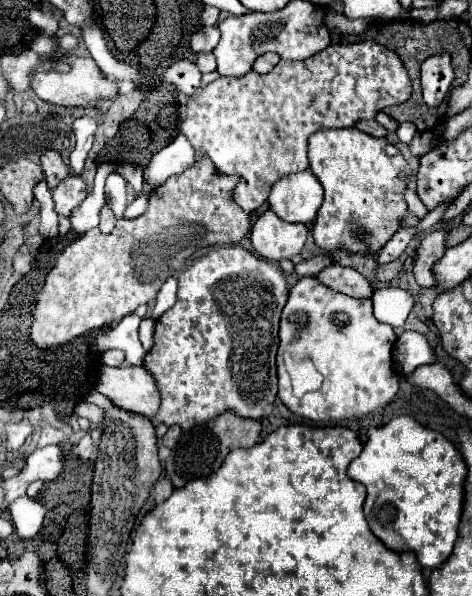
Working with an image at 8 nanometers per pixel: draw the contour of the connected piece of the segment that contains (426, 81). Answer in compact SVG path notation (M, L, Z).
M449 54L431 56L421 66L421 86L423 86L423 100L427 106L439 106L451 88L454 79Z

